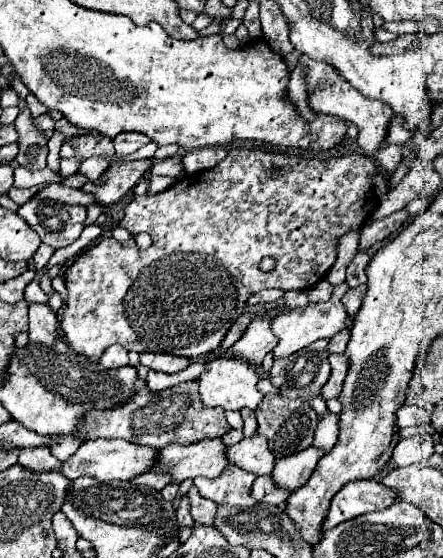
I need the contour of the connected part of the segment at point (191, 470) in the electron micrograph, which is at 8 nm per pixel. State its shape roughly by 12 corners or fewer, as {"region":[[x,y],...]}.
{"region":[[219,440],[157,450],[155,474],[173,482],[217,478],[227,446]]}

